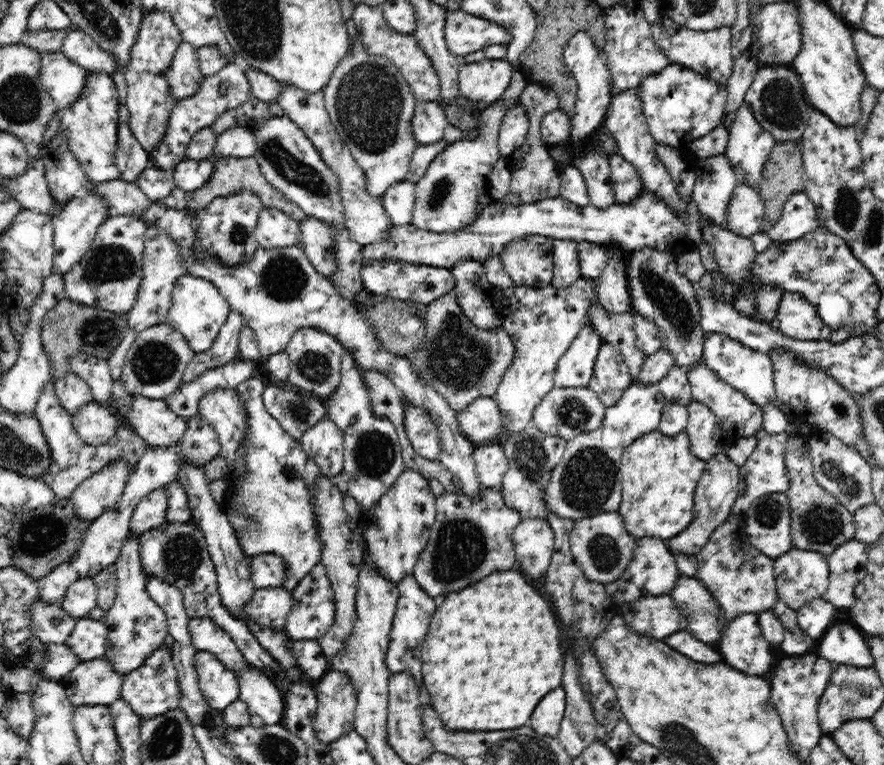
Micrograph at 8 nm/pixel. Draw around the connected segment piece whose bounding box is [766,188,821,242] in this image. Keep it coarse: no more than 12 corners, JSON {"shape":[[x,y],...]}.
{"shape":[[801,188],[787,198],[766,233],[795,241],[820,226],[815,204]]}

